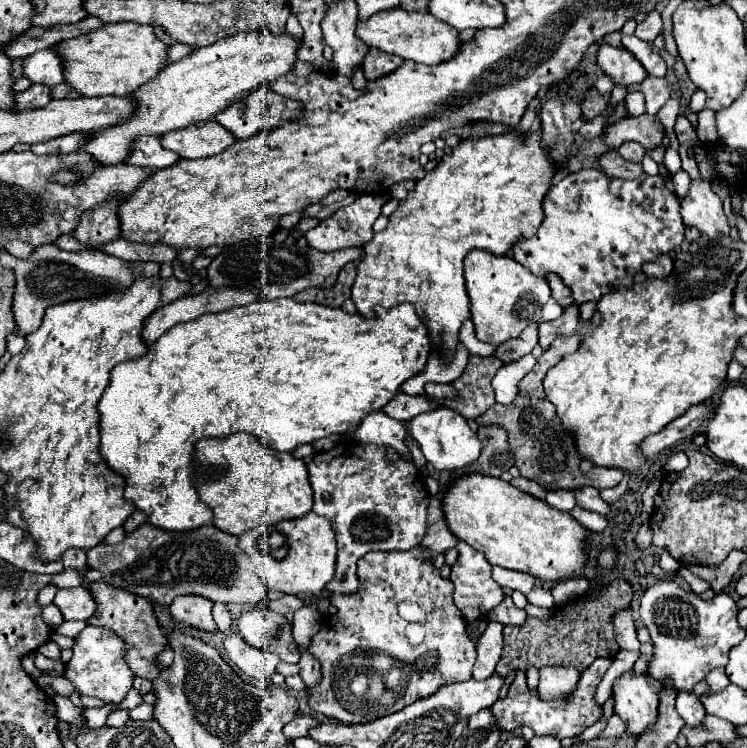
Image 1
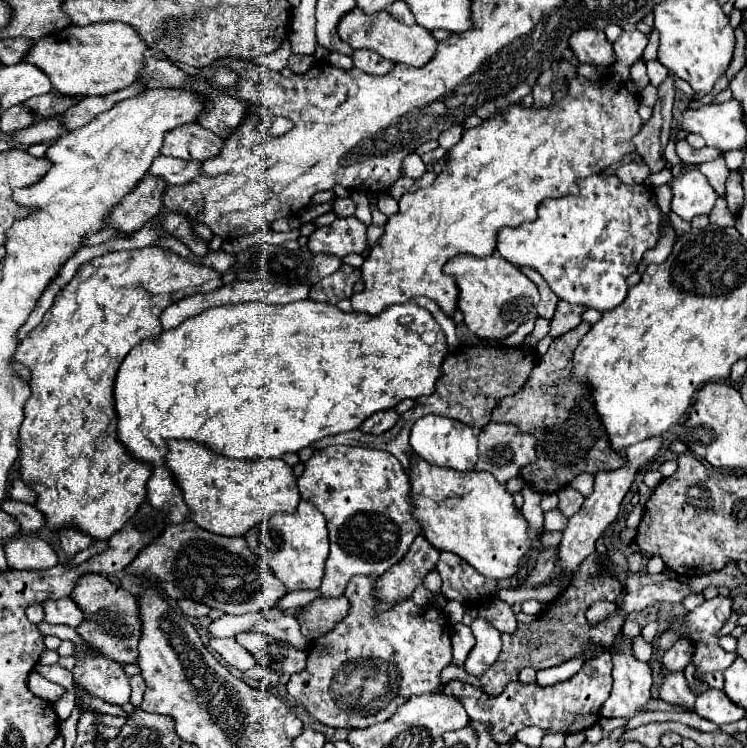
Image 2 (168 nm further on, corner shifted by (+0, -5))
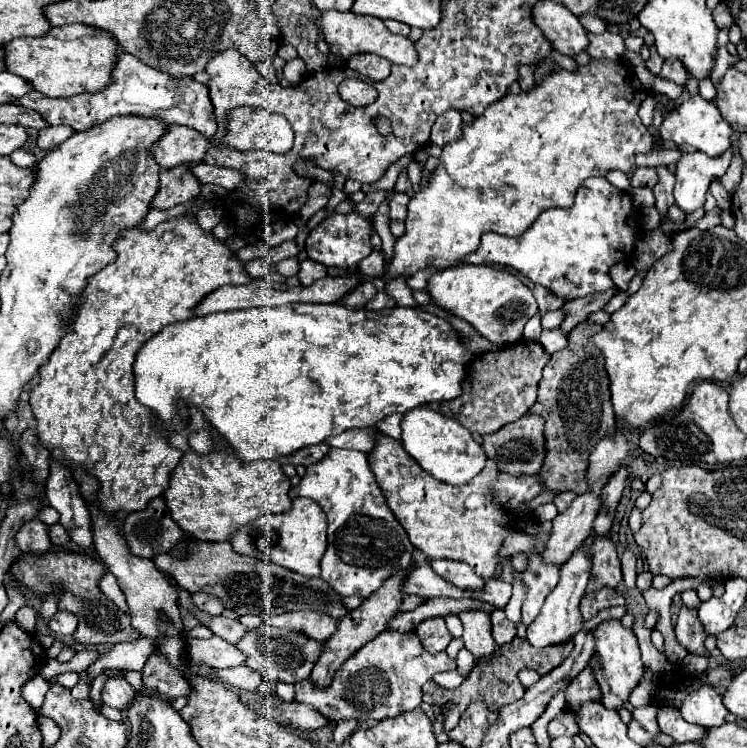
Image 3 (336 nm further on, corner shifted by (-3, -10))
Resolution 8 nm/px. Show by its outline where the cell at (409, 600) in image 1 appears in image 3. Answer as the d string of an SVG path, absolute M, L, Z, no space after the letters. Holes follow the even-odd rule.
M382 631L376 639L366 643L356 655L352 655L342 669L336 673L334 681L326 689L316 689L310 681L296 683L296 701L310 703L316 707L332 725L342 719L360 719L364 727L370 727L386 717L398 717L398 713L412 711L420 707L420 687L430 681L436 673L450 671L456 661L444 651L432 655L424 651L414 631Z

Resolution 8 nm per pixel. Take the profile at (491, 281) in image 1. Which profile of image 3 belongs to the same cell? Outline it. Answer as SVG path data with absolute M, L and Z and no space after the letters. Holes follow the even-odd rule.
M456 265L436 271L428 279L428 293L434 305L470 323L484 339L496 345L520 341L524 325L538 311L532 291L518 277L488 265Z

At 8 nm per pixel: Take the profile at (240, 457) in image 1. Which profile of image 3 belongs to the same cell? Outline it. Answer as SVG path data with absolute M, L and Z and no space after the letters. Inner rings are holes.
M190 407L190 423L184 431L180 431L178 435L172 435L170 437L170 443L178 449L184 451L180 463L176 465L176 469L170 473L170 485L168 489L162 493L164 501L166 501L166 507L170 509L170 515L172 519L186 531L186 533L192 533L196 539L200 541L228 541L230 535L250 523L252 519L258 519L260 515L268 515L268 513L284 513L290 509L290 503L292 499L288 497L288 491L290 491L290 481L288 477L282 473L280 469L280 463L276 461L242 461L238 459L234 453L226 453L226 451L212 451L212 453L206 453L206 455L200 455L196 453L190 443L188 443L188 435L192 431L198 431L198 429L208 429L212 431L212 437L220 437L204 419L202 413L198 413L196 407Z

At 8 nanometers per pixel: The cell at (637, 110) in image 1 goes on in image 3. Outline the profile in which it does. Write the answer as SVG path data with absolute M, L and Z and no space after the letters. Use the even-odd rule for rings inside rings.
M700 95L696 97L690 97L686 101L682 101L662 123L660 127L660 137L664 141L672 141L676 145L690 145L694 149L700 149L704 151L706 155L722 155L728 147L730 147L730 125L722 119L718 108L712 101L706 101L702 99Z

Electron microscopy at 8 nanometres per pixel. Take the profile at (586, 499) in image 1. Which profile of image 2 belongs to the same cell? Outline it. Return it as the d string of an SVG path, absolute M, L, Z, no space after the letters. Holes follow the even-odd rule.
M565 486L561 492L559 492L559 508L561 512L565 512L565 516L573 516L579 512L579 508L583 506L585 502L585 496L579 494L575 488L571 486Z

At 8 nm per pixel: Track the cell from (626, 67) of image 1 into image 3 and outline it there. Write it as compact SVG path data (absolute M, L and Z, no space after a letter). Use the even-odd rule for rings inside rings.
M538 1L532 7L532 19L558 53L574 57L576 53L586 51L586 29L578 23L578 17L570 13L564 5Z

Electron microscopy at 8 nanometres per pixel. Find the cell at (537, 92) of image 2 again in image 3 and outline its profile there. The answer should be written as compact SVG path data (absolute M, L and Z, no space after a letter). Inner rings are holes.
M520 67L518 85L522 87L522 91L528 91L528 89L532 89L532 87L536 85L536 83L534 83L534 73L532 73L532 67Z

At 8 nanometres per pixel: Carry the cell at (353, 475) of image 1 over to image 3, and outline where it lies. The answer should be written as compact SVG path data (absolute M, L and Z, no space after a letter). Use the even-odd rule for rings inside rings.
M330 449L326 457L306 469L306 475L302 477L300 485L290 491L290 497L308 497L314 499L328 517L328 549L324 557L320 559L320 577L330 583L340 595L350 597L358 595L362 599L370 597L388 577L392 577L398 571L404 571L412 563L412 551L410 539L402 525L396 521L392 511L386 505L386 499L370 471L368 455L360 451L348 451L348 449Z

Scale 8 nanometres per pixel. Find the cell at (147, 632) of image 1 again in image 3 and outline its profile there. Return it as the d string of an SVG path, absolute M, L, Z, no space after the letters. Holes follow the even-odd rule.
M52 551L52 553L44 553L44 555L22 553L18 557L18 561L12 565L10 575L16 583L32 589L32 593L38 597L52 597L56 593L58 611L70 611L78 619L78 627L72 635L78 643L96 645L96 641L134 641L140 637L140 633L130 625L130 615L122 613L98 589L102 569L104 569L104 565L90 555Z

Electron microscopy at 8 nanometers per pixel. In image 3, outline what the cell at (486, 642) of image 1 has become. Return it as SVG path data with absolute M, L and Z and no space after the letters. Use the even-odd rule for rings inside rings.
M462 611L458 613L462 627L464 627L464 647L476 657L486 657L496 649L496 643L490 635L490 613L486 611Z

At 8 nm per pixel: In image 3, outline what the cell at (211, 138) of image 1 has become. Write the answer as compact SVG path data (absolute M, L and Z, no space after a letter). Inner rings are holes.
M168 125L162 139L154 145L154 161L172 169L180 163L200 163L212 143L198 131L182 125Z

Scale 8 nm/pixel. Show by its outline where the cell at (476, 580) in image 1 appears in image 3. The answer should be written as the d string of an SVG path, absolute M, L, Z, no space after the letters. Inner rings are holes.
M436 559L430 561L432 569L444 577L446 581L450 581L452 585L460 587L460 589L468 589L468 591L482 591L484 587L484 579L478 577L470 565L462 563L462 561L446 561L446 559Z

